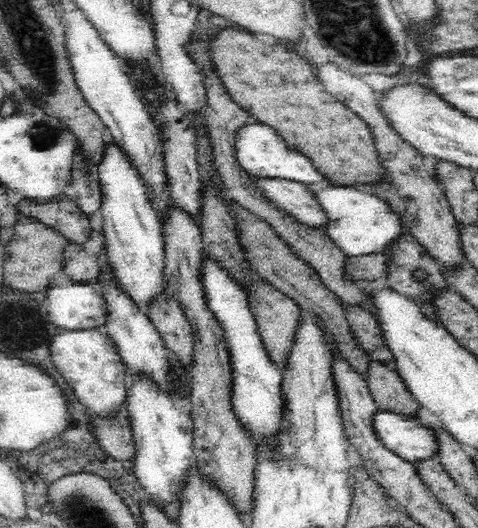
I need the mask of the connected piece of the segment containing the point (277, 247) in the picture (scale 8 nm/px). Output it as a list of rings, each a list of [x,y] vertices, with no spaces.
[[[233,202],[234,212],[232,216],[237,222],[237,231],[239,232],[245,255],[248,262],[257,270],[258,275],[263,279],[270,281],[279,291],[282,291],[287,297],[294,299],[303,311],[316,313],[323,321],[324,327],[343,356],[353,370],[361,374],[365,379],[369,375],[369,364],[372,359],[369,354],[357,344],[357,338],[352,332],[348,322],[348,316],[344,310],[344,303],[337,294],[325,287],[321,276],[306,261],[303,261],[294,251],[283,241],[274,229],[261,218],[249,212],[249,210],[240,207]]]

